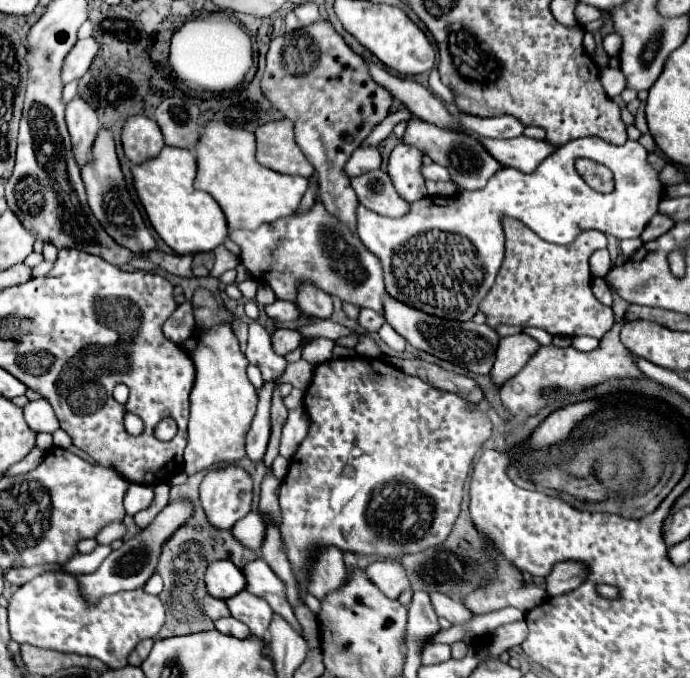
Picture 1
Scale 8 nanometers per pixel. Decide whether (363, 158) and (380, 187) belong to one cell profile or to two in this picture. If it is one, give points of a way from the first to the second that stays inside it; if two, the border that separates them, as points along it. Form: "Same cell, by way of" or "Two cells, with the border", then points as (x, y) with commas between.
Two cells, with the border (351, 180), (354, 179), (354, 177), (360, 177), (360, 175), (368, 173), (368, 171), (380, 168)

